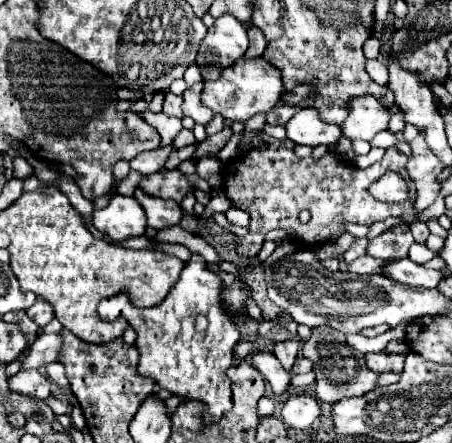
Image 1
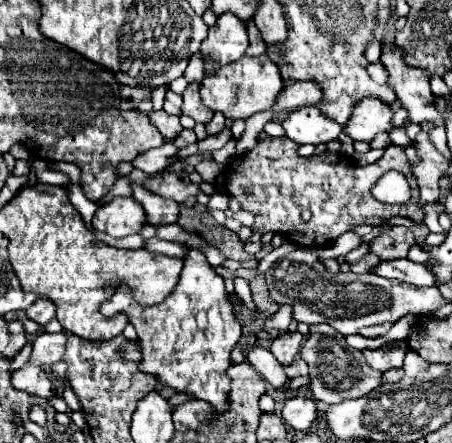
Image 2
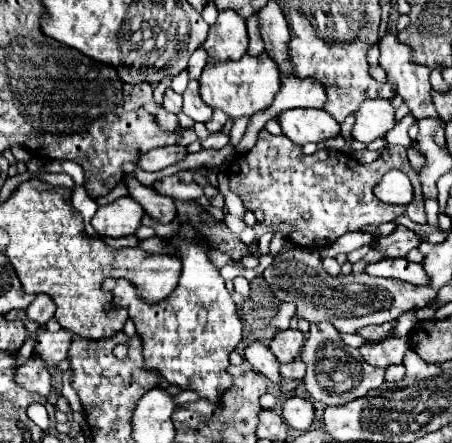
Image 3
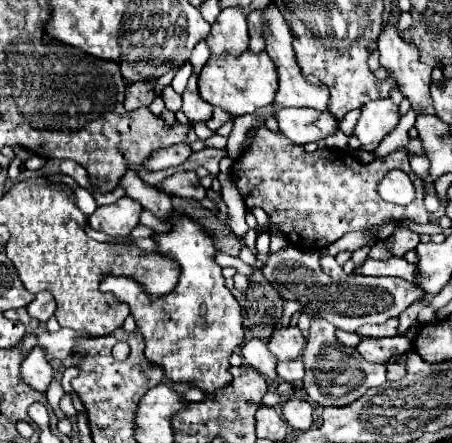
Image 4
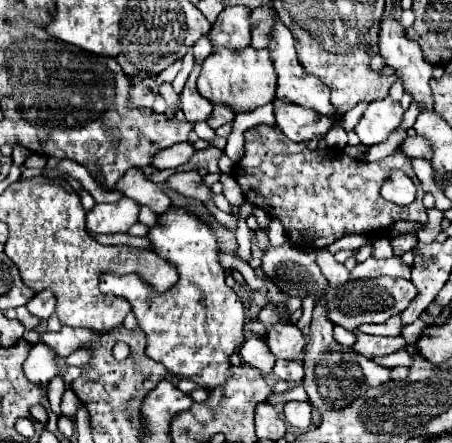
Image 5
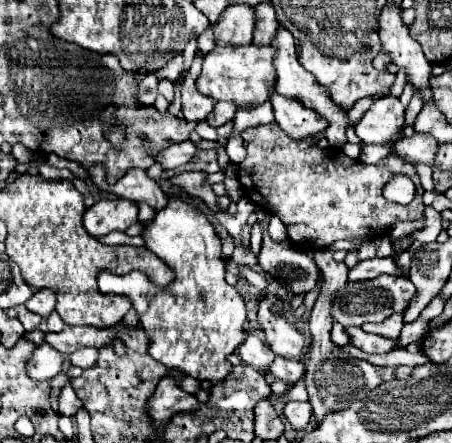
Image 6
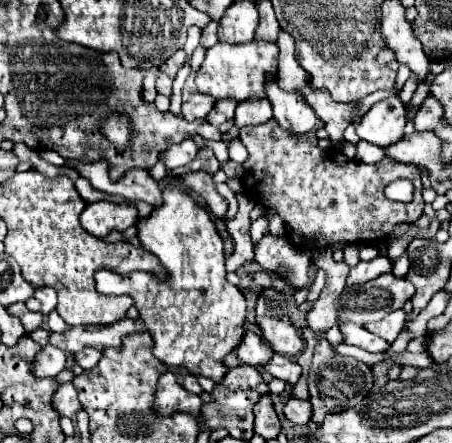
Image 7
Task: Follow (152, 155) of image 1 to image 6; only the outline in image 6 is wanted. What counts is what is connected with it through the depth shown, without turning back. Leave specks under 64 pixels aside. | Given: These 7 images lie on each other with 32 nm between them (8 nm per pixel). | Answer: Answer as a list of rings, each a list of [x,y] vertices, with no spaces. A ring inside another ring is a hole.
[[[186,140],[186,142],[180,142],[180,144],[172,144],[170,148],[166,148],[164,152],[160,152],[156,156],[156,162],[162,166],[162,168],[178,168],[182,164],[186,164],[196,152],[196,146],[194,142]]]

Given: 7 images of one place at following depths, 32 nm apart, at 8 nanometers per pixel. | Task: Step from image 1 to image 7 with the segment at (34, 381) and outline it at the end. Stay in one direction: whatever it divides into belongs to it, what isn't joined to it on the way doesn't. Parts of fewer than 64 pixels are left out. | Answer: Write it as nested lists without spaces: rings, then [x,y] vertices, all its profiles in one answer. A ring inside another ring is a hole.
[[[46,344],[36,354],[30,372],[36,378],[54,378],[58,372],[64,370],[64,364],[66,364],[66,354],[60,352],[60,348]]]

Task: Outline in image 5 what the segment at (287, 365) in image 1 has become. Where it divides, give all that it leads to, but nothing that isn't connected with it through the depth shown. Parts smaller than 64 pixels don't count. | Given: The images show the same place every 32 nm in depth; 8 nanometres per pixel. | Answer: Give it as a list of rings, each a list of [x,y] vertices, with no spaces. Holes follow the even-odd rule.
[[[268,304],[262,308],[258,320],[266,326],[268,330],[268,348],[270,352],[280,358],[280,360],[300,360],[304,346],[306,346],[306,338],[302,334],[302,330],[296,324],[290,324],[282,310]]]

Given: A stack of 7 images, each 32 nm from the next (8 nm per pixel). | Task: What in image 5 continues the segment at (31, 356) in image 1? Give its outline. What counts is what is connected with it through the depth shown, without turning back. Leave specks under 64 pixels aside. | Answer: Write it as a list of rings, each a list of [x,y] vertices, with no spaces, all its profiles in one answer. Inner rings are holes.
[[[64,326],[60,332],[42,332],[40,342],[46,344],[56,356],[66,358],[74,350],[80,348],[80,344],[96,340],[100,336],[92,336],[92,332],[84,332],[84,328],[68,328]]]

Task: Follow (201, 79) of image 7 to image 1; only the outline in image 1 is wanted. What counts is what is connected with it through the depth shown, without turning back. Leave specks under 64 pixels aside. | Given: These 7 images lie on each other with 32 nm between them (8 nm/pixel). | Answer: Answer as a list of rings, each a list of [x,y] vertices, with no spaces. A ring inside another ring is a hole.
[[[240,58],[232,68],[224,68],[218,80],[214,82],[204,82],[204,92],[202,92],[202,102],[208,106],[212,112],[232,120],[232,122],[246,122],[254,114],[266,114],[276,106],[276,102],[282,96],[282,76],[272,68],[264,58],[248,60]]]

